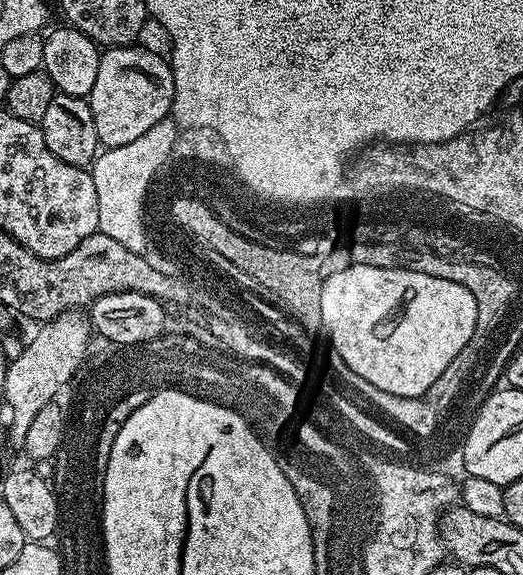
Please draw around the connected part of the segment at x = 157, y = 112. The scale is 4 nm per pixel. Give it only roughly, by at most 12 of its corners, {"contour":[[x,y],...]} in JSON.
{"contour":[[141,45],[99,60],[87,99],[102,147],[166,121],[173,68]]}

